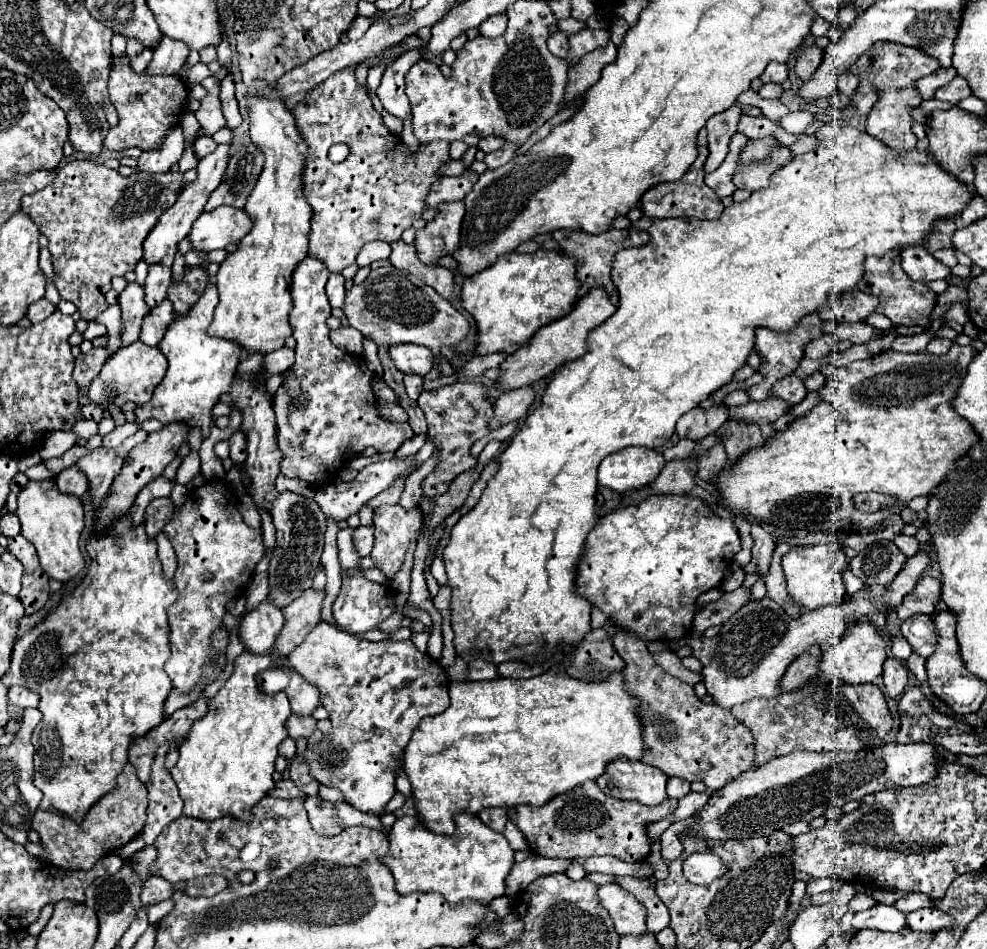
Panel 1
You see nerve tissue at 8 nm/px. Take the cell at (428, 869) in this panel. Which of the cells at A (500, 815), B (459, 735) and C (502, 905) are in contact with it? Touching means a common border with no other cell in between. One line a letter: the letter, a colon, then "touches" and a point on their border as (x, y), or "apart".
A: touches (488, 825)
B: touches (454, 823)
C: touches (494, 898)

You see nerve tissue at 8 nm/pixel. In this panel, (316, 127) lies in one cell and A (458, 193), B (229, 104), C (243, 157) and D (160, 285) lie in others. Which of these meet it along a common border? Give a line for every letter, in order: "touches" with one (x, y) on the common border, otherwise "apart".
A: touches (430, 190)
B: apart
C: apart
D: apart

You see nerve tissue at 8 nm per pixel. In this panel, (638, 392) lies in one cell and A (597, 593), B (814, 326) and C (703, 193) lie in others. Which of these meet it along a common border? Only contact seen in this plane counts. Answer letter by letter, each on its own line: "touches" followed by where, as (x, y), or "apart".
A: touches (578, 564)
B: touches (779, 331)
C: touches (690, 216)

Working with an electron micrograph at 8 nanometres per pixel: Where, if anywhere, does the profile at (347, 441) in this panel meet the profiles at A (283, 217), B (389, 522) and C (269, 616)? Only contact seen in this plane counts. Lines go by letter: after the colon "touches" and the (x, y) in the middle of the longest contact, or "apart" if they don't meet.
A: touches (291, 295)
B: apart
C: apart

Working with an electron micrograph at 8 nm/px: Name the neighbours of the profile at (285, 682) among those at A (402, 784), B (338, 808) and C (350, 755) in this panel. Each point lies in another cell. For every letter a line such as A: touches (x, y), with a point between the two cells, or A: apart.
A: apart
B: apart
C: touches (309, 682)

